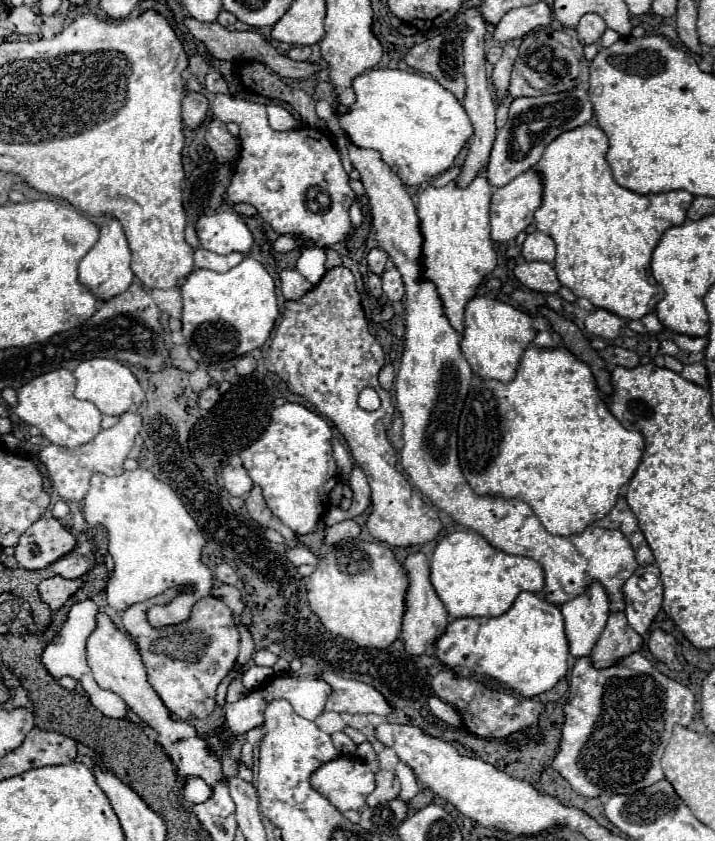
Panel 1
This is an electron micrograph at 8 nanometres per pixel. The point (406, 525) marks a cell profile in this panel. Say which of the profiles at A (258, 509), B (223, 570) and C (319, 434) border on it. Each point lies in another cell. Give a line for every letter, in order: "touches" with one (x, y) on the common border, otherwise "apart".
A: apart
B: apart
C: touches (324, 417)

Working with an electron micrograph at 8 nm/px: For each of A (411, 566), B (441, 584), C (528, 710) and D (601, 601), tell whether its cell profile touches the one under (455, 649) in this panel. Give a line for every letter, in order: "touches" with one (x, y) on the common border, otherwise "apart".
A: touches (440, 634)
B: touches (500, 614)
C: touches (462, 676)
D: touches (565, 633)

